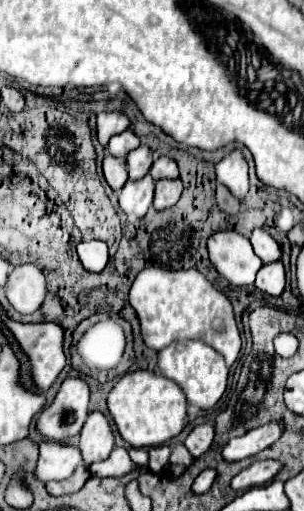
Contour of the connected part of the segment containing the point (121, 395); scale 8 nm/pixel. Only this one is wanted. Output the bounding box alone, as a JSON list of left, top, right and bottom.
[108,370,186,448]

